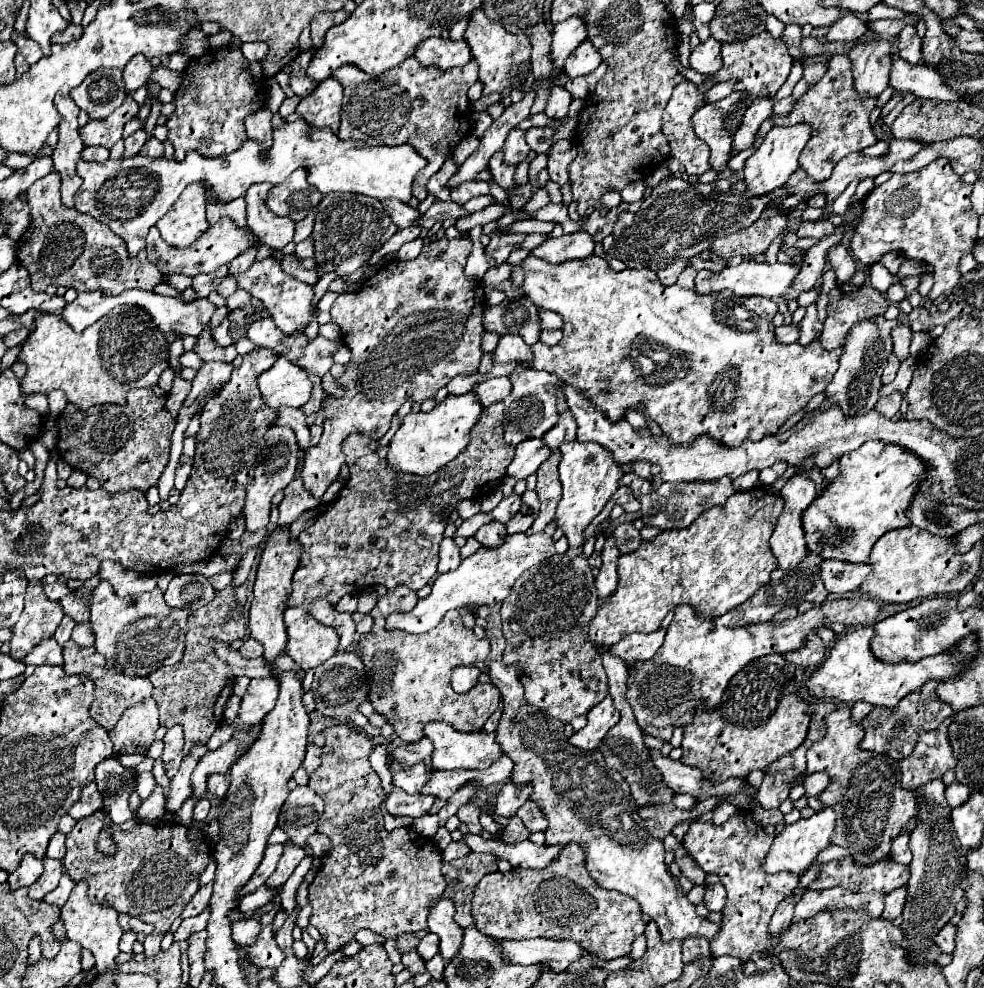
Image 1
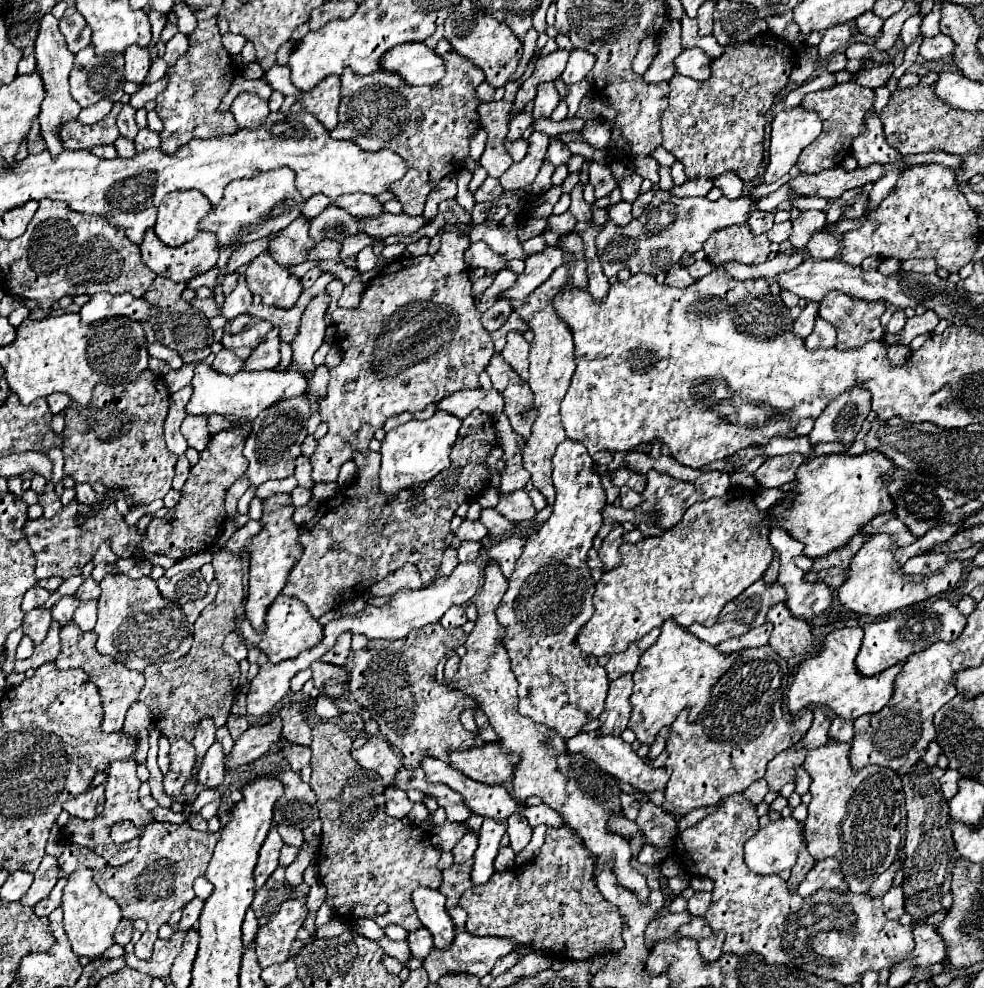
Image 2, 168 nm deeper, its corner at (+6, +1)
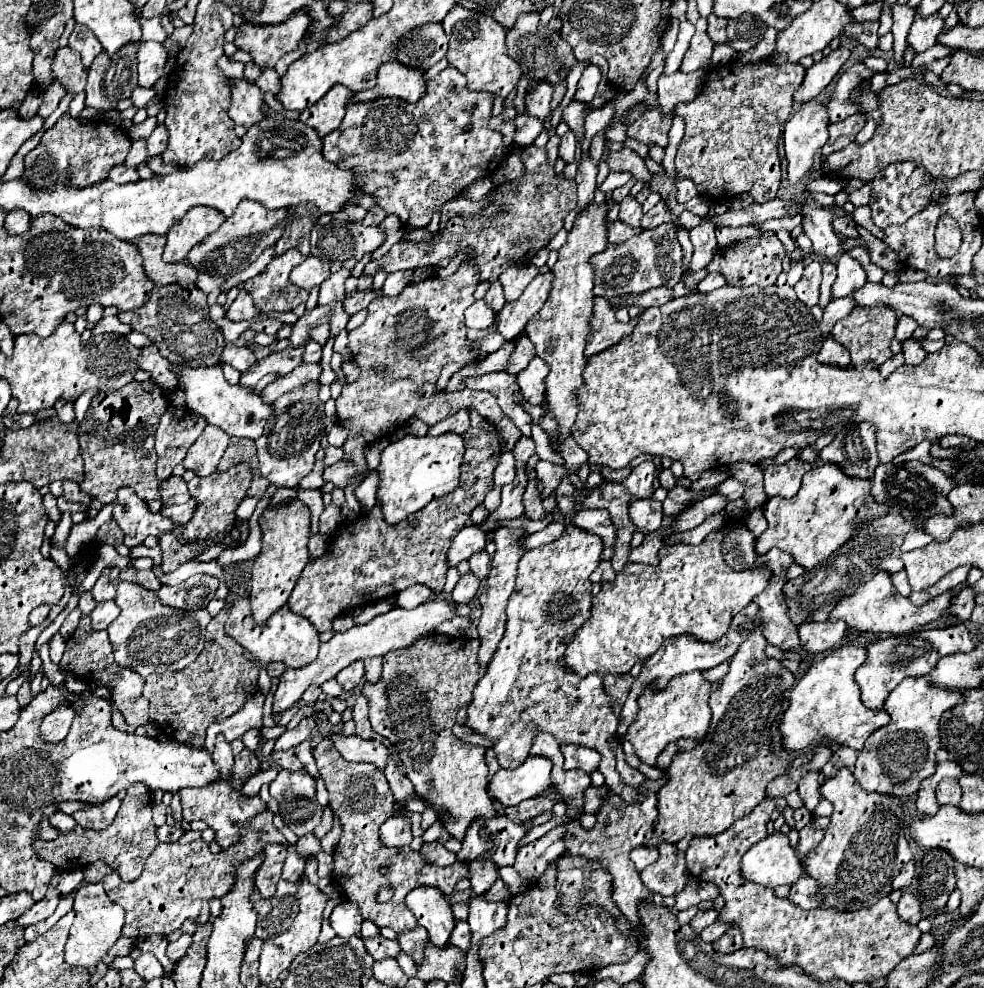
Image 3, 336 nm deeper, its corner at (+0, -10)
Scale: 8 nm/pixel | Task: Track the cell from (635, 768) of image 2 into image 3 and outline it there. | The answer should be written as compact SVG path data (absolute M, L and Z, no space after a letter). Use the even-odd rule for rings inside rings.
M561 745L561 753L565 757L565 769L581 769L591 775L599 767L599 753L595 749Z

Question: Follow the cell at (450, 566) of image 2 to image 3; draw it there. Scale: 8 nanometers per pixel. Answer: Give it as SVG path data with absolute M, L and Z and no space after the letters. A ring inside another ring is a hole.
M465 573L459 577L459 581L451 593L451 599L455 603L469 603L477 595L479 585L481 585L481 581L473 573Z

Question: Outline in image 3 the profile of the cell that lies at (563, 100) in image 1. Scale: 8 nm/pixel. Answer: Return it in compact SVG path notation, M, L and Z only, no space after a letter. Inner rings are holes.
M547 81L539 83L537 89L525 101L525 107L527 107L529 115L533 115L533 117L537 117L541 121L549 119L551 113L553 113L551 111L551 93L553 91L551 91L551 85Z

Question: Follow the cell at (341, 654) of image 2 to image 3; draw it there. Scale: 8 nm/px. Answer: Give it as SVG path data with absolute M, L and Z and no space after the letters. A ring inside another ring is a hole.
M353 661L347 669L339 671L335 679L343 685L343 689L345 689L345 691L351 691L351 689L355 689L355 687L363 681L363 675L365 675L363 661Z

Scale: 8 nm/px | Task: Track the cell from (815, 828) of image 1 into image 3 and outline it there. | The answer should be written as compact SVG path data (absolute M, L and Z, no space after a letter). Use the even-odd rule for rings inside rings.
M775 831L743 855L741 873L753 883L775 889L779 885L793 885L803 875L803 869L789 837Z

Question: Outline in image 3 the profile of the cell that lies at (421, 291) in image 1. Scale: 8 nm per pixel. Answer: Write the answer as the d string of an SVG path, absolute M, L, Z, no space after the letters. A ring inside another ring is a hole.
M469 257L451 277L441 279L431 275L425 281L405 285L395 297L383 295L369 303L365 323L349 333L349 349L361 375L357 381L347 383L335 399L339 423L349 431L343 443L345 455L339 463L325 467L325 481L345 489L353 481L363 479L369 473L365 447L383 435L397 431L413 417L427 425L435 425L459 409L475 409L491 423L501 421L503 411L493 393L471 391L467 387L453 393L437 393L437 379L447 363L469 361L479 355L473 349L475 343L467 339L467 327L463 321L463 311L475 303L473 291L477 283L479 273Z

